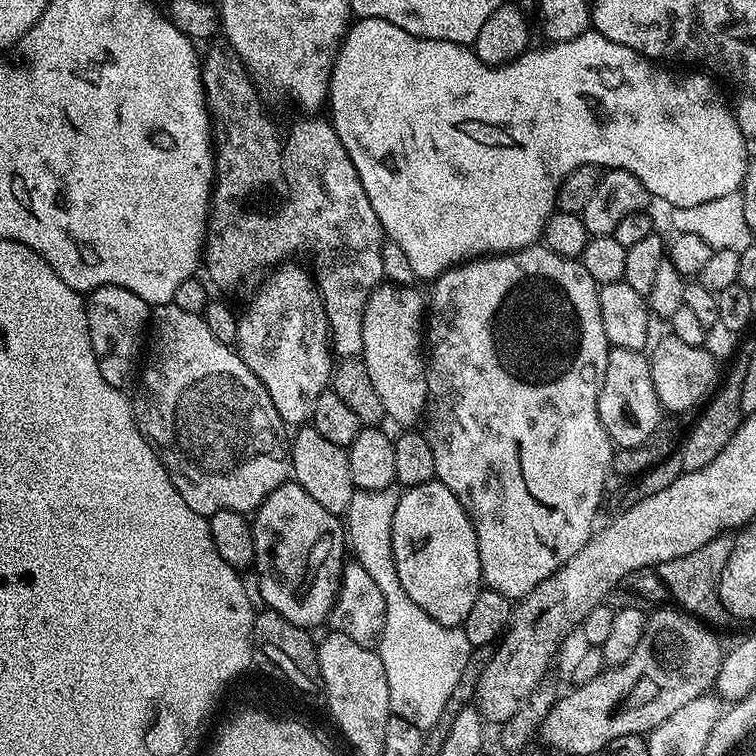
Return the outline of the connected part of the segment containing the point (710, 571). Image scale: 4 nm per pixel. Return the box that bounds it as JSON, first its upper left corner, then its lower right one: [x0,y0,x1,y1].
[657,534,733,628]

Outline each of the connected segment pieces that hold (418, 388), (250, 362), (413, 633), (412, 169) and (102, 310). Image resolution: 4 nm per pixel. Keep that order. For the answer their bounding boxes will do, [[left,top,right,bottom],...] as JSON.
[[362,282,428,426],[238,262,334,426],[342,487,473,730],[328,16,750,282],[86,286,150,389]]

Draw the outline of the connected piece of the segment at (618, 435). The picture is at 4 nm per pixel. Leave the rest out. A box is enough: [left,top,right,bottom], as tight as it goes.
[598,348,662,448]

